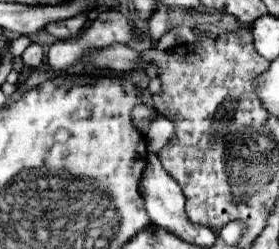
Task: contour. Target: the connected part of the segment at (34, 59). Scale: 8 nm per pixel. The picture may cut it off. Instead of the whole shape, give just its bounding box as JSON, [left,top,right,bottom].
[21,43,49,69]

